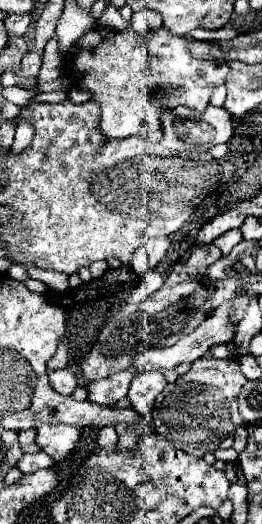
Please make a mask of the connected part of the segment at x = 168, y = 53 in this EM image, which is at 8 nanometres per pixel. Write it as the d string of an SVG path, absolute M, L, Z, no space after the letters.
M99 27L93 33L85 33L75 45L73 45L73 61L69 63L69 73L79 89L87 89L91 93L91 99L95 99L101 105L101 129L105 137L109 139L123 139L131 135L139 135L149 141L161 139L161 125L159 117L167 109L175 109L179 105L187 105L195 109L195 99L203 99L203 91L209 89L209 95L213 93L213 87L219 83L225 83L225 77L229 73L229 67L223 59L193 59L191 51L187 47L185 37L177 37L175 33L169 33L165 29L159 29L155 33L141 35L143 41L139 45L127 41L121 33Z

